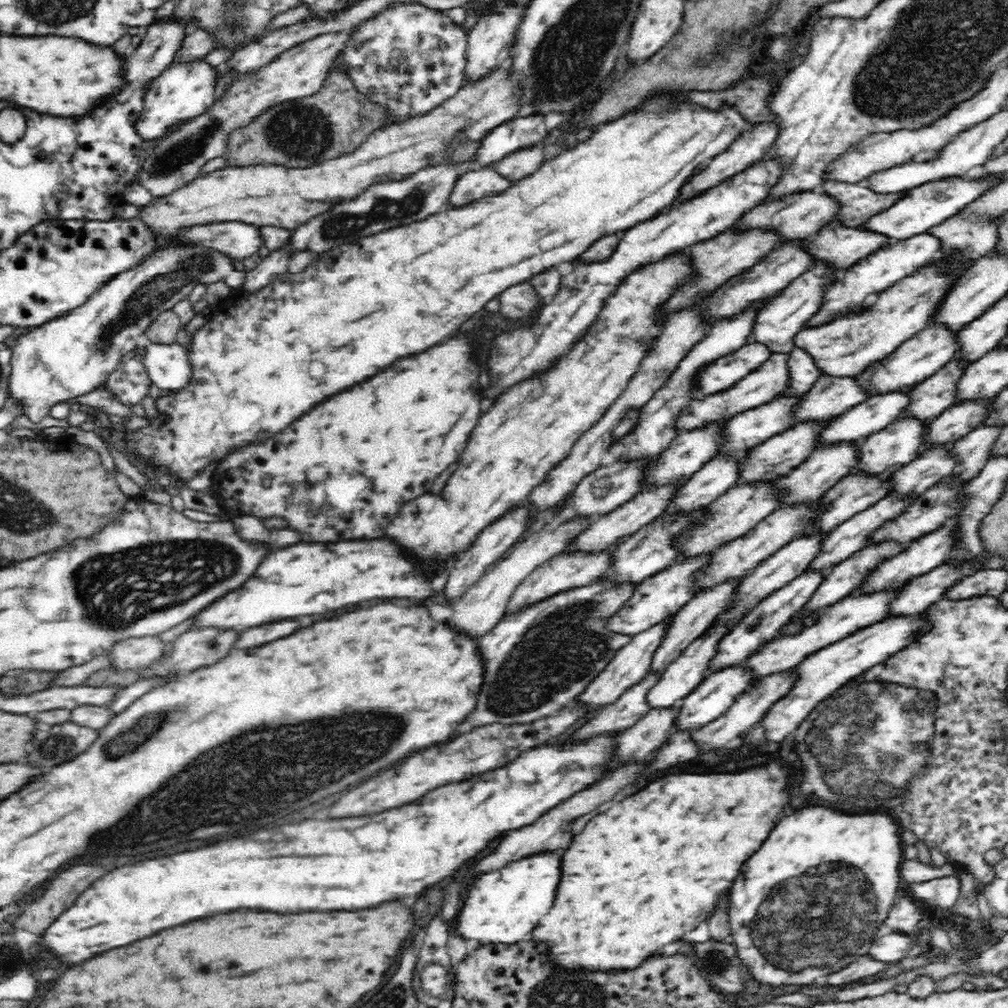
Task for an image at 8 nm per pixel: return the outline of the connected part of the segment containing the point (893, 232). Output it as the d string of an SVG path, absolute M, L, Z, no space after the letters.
M982 176L982 178L947 177L938 182L923 184L911 191L906 191L902 200L896 200L890 208L870 216L860 230L868 230L875 235L881 235L892 242L904 241L917 235L927 233L927 230L942 224L944 220L958 215L968 204L978 198L986 189L1004 180L1005 176Z

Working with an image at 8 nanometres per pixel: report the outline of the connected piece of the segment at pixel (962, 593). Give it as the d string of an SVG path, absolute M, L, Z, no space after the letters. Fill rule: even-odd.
M974 570L972 574L963 576L952 586L949 586L943 594L944 599L965 599L970 596L998 596L1004 590L1006 584L1006 572L1004 570Z

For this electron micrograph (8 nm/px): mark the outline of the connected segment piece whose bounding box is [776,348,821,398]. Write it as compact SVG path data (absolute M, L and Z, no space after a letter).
M796 348L787 355L786 368L788 371L787 385L776 398L800 397L821 375L821 372L813 365L808 353Z

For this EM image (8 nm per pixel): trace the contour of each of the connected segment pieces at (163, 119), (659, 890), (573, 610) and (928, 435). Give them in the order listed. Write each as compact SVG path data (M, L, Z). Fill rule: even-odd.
M201 59L192 62L178 62L170 65L160 76L152 80L144 95L142 111L134 128L138 137L148 140L152 145L157 142L170 126L188 121L204 114L214 104L215 70Z
M770 764L764 768L748 770L742 774L712 774L712 776L698 776L698 774L678 774L678 776L666 776L648 783L644 790L636 792L630 798L624 798L622 802L614 802L612 808L608 808L602 814L596 814L580 834L572 836L570 846L562 854L560 862L560 882L556 888L556 898L552 902L550 914L542 916L540 922L536 922L532 930L532 940L534 942L544 942L546 944L546 960L554 968L562 970L576 970L582 968L584 972L590 970L632 970L640 966L646 959L652 957L658 948L666 946L668 942L674 942L674 938L680 938L682 934L694 930L716 906L718 896L730 888L732 880L740 872L740 864L756 850L760 848L764 836L768 836L772 828L772 818L782 810L786 804L786 790L784 790L784 778L786 770L780 764Z
M592 582L578 588L560 592L518 614L502 618L486 636L476 640L476 648L482 660L482 686L476 696L476 708L464 716L464 722L476 726L500 723L504 725L528 724L547 718L562 708L575 704L591 680L608 664L609 660L631 639L610 632L605 622L610 615L633 595L636 584L610 584Z
M968 400L966 403L952 404L932 420L925 421L916 456L934 446L949 447L955 440L968 434L981 424L988 403L989 400Z

